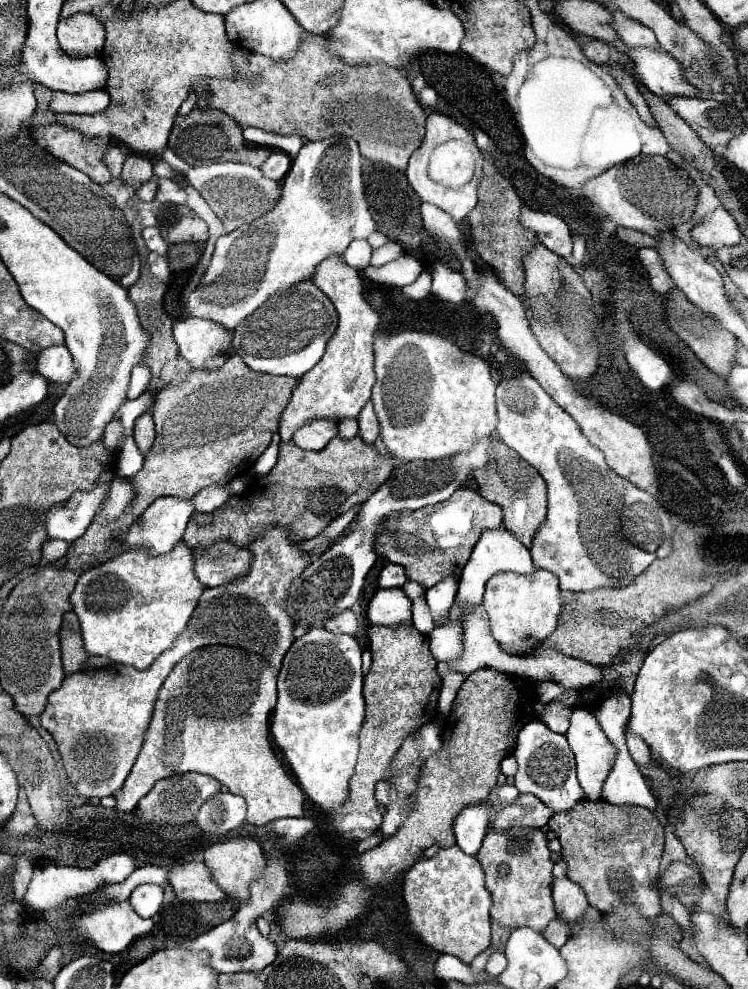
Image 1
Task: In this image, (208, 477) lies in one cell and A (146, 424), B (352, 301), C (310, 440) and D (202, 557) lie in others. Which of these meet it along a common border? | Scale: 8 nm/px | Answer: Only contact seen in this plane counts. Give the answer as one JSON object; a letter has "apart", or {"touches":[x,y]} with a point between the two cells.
{"A":{"touches":[155,431]},"B":{"touches":[286,404]},"C":"apart","D":"apart"}

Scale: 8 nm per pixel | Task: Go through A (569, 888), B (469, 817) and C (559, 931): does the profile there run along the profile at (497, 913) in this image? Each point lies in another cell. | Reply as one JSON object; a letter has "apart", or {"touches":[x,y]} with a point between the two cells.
{"A":{"touches":[552,898]},"B":{"touches":[482,841]},"C":{"touches":[549,924]}}

